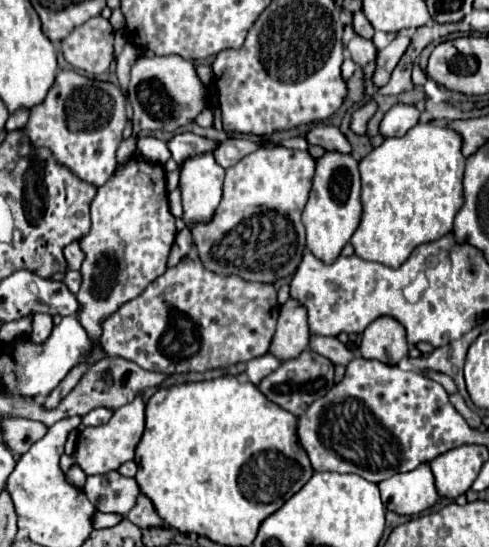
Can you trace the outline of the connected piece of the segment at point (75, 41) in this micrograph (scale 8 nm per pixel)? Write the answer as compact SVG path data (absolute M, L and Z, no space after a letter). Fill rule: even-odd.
M95 16L61 40L61 52L73 68L103 74L113 62L113 26L103 16Z

